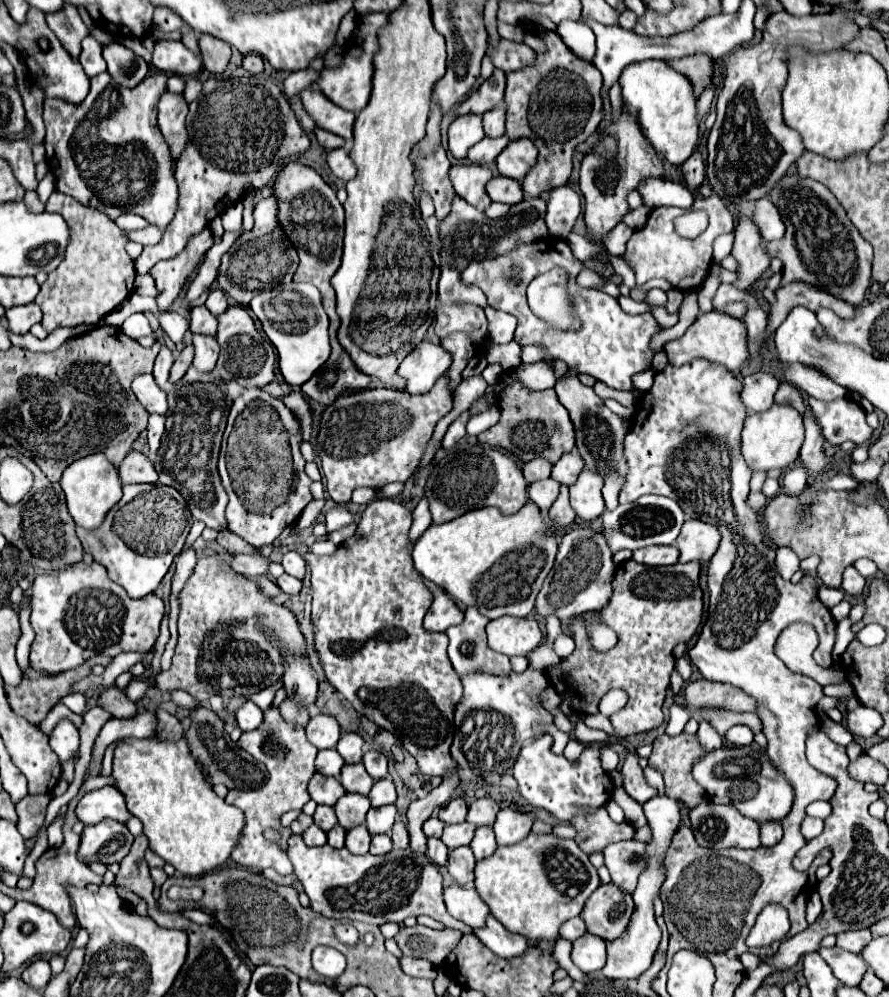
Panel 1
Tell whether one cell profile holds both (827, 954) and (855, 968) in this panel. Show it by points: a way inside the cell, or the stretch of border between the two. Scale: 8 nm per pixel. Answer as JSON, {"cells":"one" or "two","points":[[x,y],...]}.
{"cells":"one","points":[[841,961]]}

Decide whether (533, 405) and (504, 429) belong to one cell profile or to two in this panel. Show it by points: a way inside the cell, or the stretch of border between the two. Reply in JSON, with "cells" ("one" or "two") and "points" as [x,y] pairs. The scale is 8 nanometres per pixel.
{"cells":"one","points":[[520,417]]}

